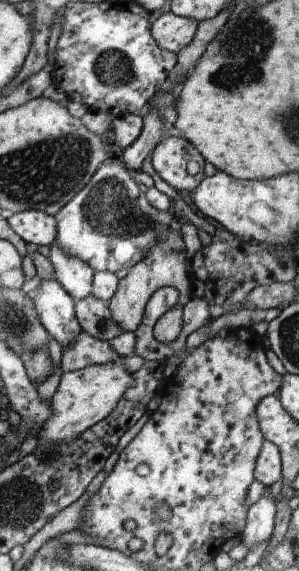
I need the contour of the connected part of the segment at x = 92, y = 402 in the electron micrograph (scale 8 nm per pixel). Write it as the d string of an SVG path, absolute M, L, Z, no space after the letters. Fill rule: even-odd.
M120 356L115 362L109 364L90 364L85 368L64 372L60 384L51 399L51 416L43 424L40 440L44 446L47 442L62 444L75 440L79 434L97 424L100 420L107 418L123 394L130 386L135 384L133 373L125 367L125 356Z

